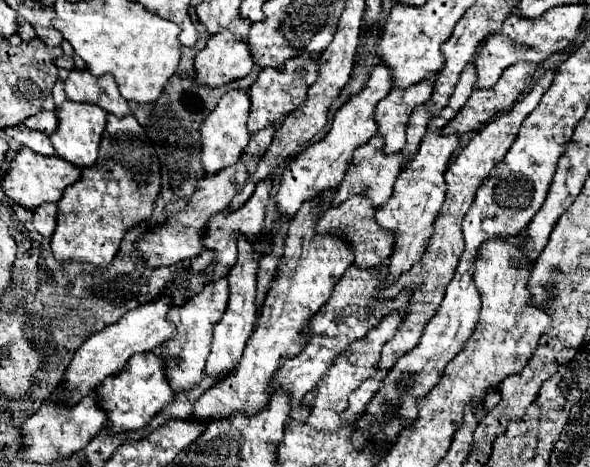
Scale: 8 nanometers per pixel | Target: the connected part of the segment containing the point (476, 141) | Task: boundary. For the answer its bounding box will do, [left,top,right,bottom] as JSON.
[348,71,556,419]

